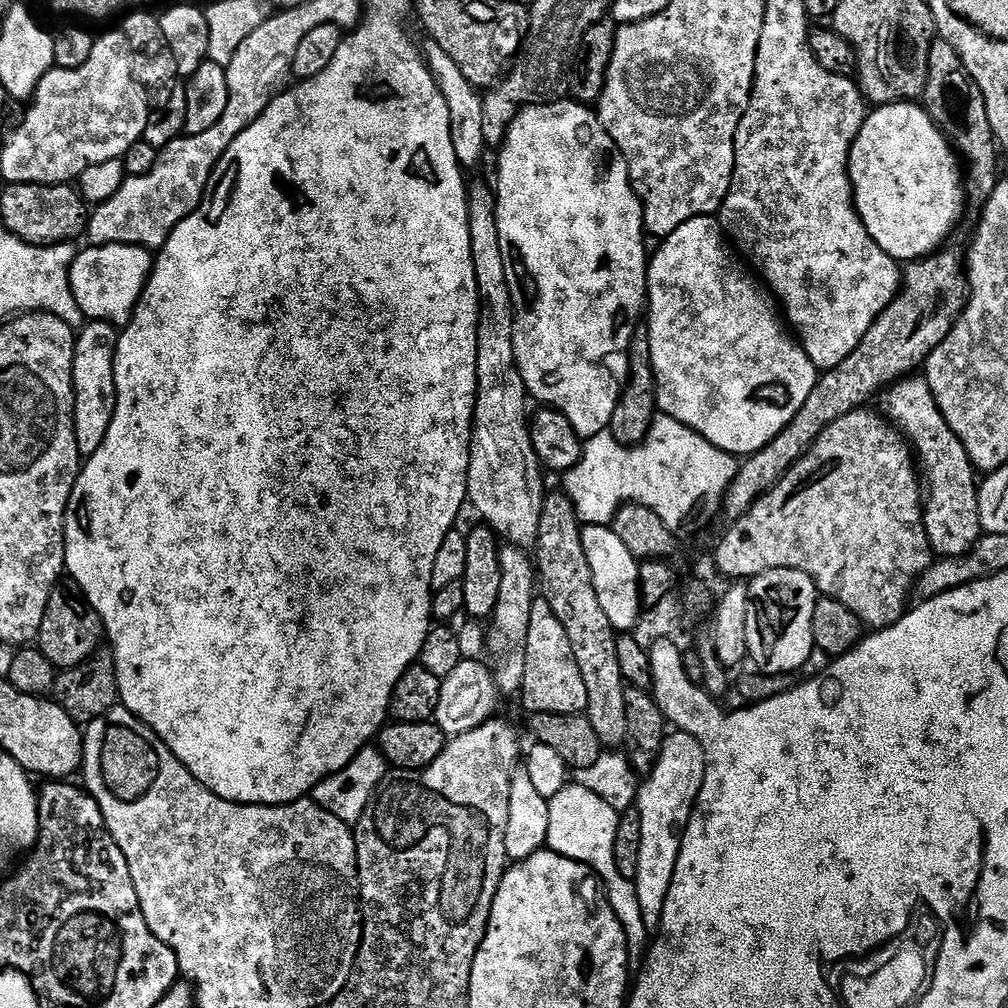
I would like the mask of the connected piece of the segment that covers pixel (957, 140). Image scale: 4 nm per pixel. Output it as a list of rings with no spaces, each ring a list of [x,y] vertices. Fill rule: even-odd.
[[[935,39],[930,46],[930,66],[928,81],[922,97],[922,107],[928,111],[930,118],[948,137],[953,149],[961,157],[968,159],[968,168],[972,171],[972,188],[970,184],[970,200],[983,206],[994,194],[998,183],[996,176],[996,152],[998,145],[996,136],[986,114],[986,102],[982,98],[982,90],[978,82],[966,70],[958,50],[950,46],[950,42]],[[964,155],[964,156],[963,156]]]

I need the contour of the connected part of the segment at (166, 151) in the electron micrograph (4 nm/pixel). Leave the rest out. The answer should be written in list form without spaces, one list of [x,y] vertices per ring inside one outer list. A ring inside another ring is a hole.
[[[228,66],[226,70],[229,97],[226,111],[218,118],[217,125],[204,134],[182,134],[165,148],[159,149],[156,165],[150,174],[127,177],[111,198],[97,203],[88,218],[86,240],[89,245],[99,246],[113,241],[134,244],[141,239],[139,236],[145,236],[163,246],[168,241],[168,235],[204,201],[204,194],[212,182],[212,171],[226,154],[230,142],[234,142],[242,130],[261,116],[270,98],[268,80],[264,80],[264,84],[260,84],[260,80],[256,80],[256,84],[240,84],[240,76],[232,76],[232,69]],[[204,135],[208,136],[208,140],[204,140]]]

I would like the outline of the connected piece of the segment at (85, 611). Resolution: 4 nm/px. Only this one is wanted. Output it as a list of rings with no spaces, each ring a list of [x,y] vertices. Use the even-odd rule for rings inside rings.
[[[71,578],[57,580],[50,590],[46,614],[42,618],[42,630],[38,637],[41,654],[58,670],[73,668],[96,655],[104,639],[104,624],[84,597],[84,591]]]

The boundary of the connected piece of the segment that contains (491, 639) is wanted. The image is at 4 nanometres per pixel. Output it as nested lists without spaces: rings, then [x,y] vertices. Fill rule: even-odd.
[[[501,547],[500,561],[502,562],[502,583],[498,589],[498,606],[494,606],[494,614],[486,628],[486,656],[490,661],[496,687],[501,693],[519,693],[524,687],[526,638],[530,630],[532,602],[538,596],[538,573],[533,557],[522,548]]]

